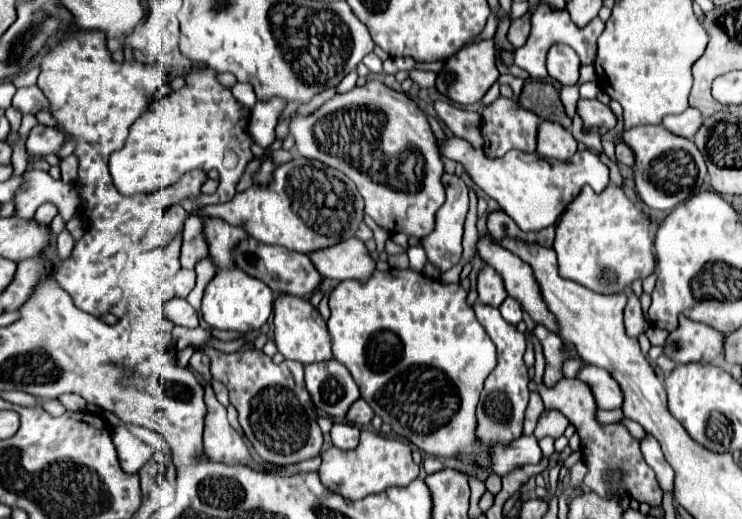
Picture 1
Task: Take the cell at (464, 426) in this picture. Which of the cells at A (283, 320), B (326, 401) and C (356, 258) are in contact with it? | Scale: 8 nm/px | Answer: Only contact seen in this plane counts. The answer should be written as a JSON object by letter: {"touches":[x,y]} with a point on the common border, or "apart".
{"A":{"touches":[330,339]},"B":{"touches":[350,374]},"C":{"touches":[358,280]}}

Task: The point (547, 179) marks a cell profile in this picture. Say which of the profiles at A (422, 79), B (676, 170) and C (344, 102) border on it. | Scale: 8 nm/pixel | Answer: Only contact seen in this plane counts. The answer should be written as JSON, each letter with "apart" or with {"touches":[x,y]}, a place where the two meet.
{"A":"apart","B":"apart","C":{"touches":[439,148]}}

